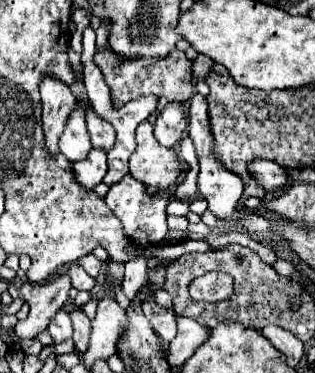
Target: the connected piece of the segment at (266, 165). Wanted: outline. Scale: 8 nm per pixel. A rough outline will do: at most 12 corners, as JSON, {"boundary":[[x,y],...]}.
{"boundary":[[253,160],[251,174],[267,192],[291,182],[285,168]]}

